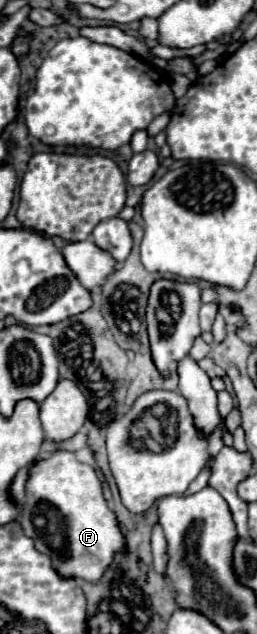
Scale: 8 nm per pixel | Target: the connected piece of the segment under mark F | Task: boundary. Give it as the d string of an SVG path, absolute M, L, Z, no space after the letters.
M56 450L48 460L32 466L18 522L24 534L34 540L34 548L52 560L60 578L80 578L96 584L126 544L118 518L102 496L102 484L94 468L66 450Z

